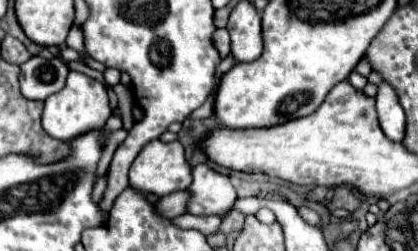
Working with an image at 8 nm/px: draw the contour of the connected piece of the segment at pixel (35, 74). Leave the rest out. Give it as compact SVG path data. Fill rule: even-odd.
M33 56L25 64L21 64L21 94L27 100L45 100L65 86L65 78L65 62L61 62L59 58L45 60L41 56Z

